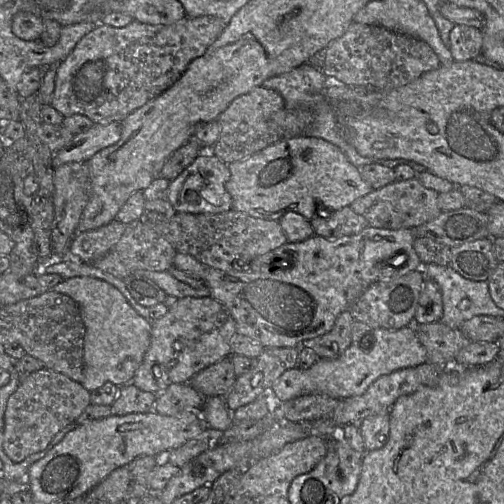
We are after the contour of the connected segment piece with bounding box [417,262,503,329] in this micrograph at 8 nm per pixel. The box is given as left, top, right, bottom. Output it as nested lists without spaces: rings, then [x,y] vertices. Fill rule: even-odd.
[[[421,262],[417,270],[422,272],[424,280],[433,280],[438,284],[441,291],[443,308],[442,317],[439,321],[450,328],[458,329],[465,320],[478,315],[491,315],[497,318],[503,318],[503,312],[497,308],[497,305],[490,296],[487,281],[474,281],[464,278],[449,265],[441,266]]]

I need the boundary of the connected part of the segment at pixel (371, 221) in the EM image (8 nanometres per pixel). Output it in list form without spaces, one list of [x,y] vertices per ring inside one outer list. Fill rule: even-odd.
[[[416,178],[395,180],[357,198],[349,207],[355,213],[363,216],[371,227],[382,229],[416,228],[436,218],[442,211],[438,206],[438,194],[436,191],[424,187]]]

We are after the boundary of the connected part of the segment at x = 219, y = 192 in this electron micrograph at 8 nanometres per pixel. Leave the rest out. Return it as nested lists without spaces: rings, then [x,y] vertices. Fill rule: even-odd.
[[[203,147],[193,163],[170,181],[166,199],[176,212],[194,214],[226,212],[232,209],[232,198],[224,187],[229,178],[228,165]]]

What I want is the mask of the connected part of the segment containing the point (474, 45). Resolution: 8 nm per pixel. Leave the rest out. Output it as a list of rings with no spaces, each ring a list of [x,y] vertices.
[[[455,24],[449,35],[449,50],[455,61],[473,60],[482,54],[481,29]]]

